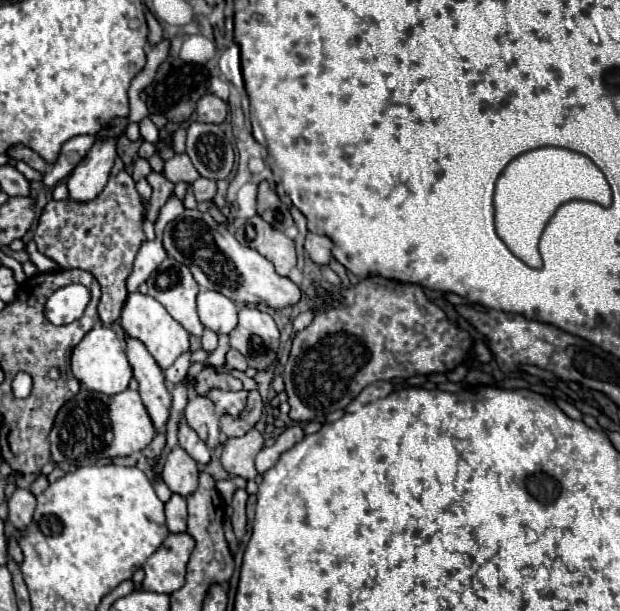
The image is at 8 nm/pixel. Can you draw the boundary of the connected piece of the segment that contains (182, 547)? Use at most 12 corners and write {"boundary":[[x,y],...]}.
{"boundary":[[169,534],[145,562],[143,590],[173,594],[185,584],[189,534]]}

